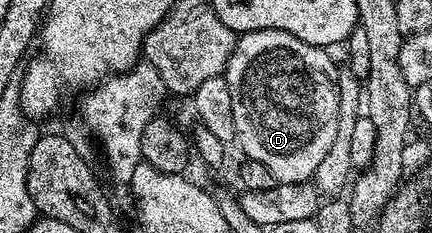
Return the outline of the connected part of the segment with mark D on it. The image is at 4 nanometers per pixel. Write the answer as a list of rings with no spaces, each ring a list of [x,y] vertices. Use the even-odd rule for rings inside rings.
[[[250,30],[242,33],[237,39],[229,67],[225,69],[223,75],[231,88],[231,108],[235,112],[235,132],[237,133],[235,142],[236,145],[241,145],[242,155],[245,158],[259,160],[259,164],[265,165],[270,170],[271,176],[275,176],[277,183],[309,182],[315,168],[319,168],[323,156],[327,156],[327,148],[331,148],[332,142],[335,141],[335,132],[339,124],[339,100],[337,99],[339,82],[335,77],[335,70],[333,74],[333,62],[329,59],[329,54],[328,49],[307,44],[282,30]]]

